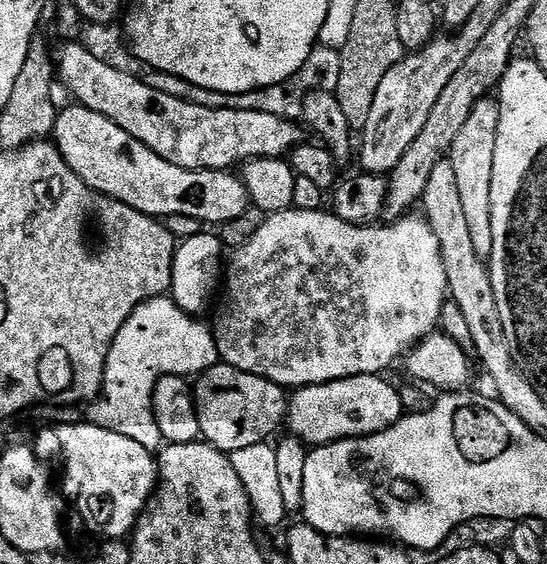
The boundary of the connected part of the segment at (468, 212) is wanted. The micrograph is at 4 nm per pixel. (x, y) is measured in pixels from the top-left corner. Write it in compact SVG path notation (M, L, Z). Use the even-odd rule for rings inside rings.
M496 98L480 100L470 118L462 125L458 138L454 138L452 151L446 159L454 166L458 191L466 222L470 225L470 239L474 250L482 258L491 257L494 250L494 226L490 214L490 186L494 182L494 146L498 142L498 122L500 121L500 101Z

